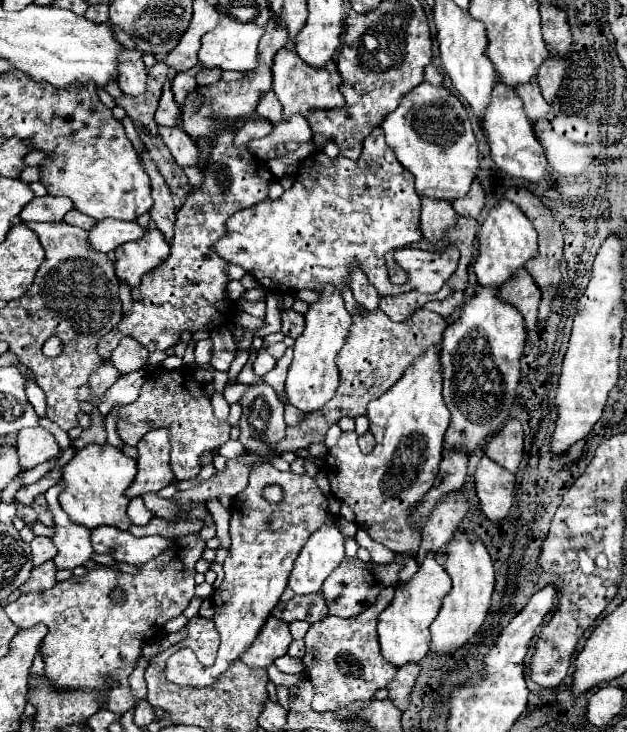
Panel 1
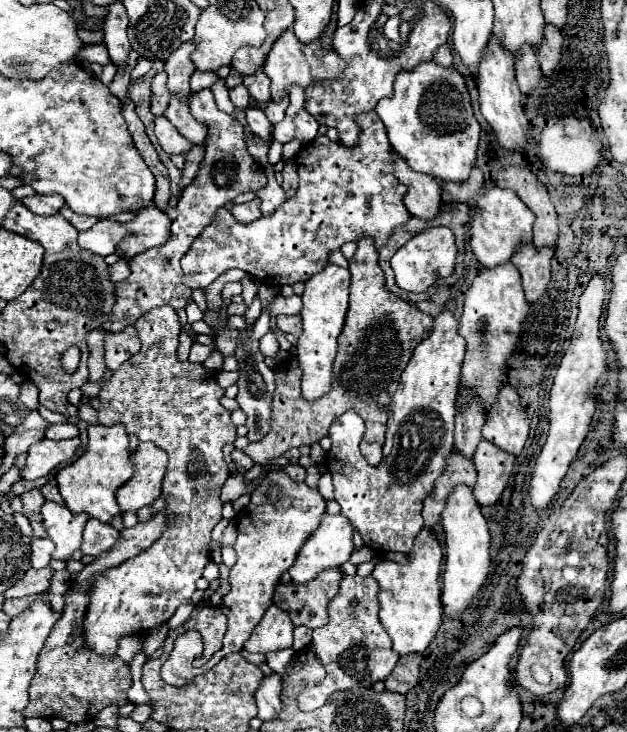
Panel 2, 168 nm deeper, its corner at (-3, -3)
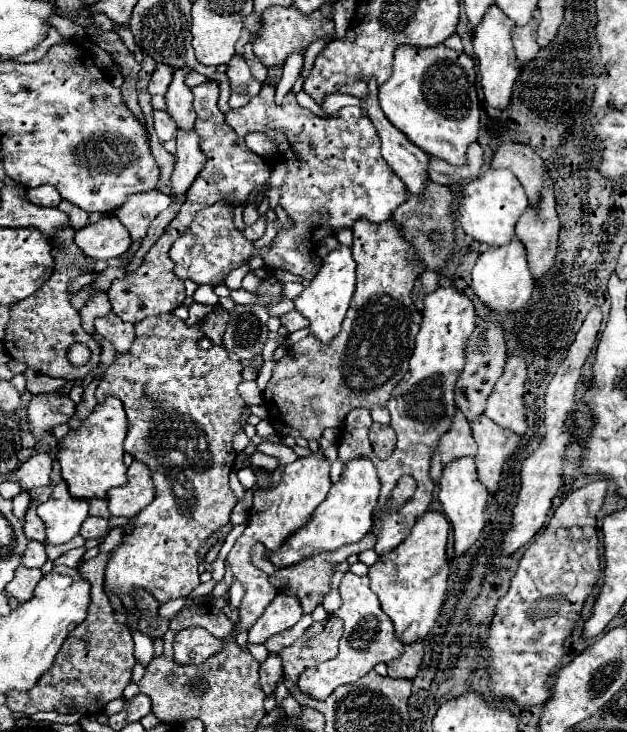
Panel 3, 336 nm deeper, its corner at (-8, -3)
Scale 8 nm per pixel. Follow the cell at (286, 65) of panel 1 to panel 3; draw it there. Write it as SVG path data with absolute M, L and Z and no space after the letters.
M273 6L273 8L267 8L263 14L263 30L253 40L253 52L263 62L265 68L283 68L285 58L289 54L307 52L311 42L315 42L319 38L327 38L327 36L329 36L329 40L335 40L333 38L333 20L325 18L321 14L321 10L315 14L309 14L309 16L303 16L295 6L289 6L289 8Z

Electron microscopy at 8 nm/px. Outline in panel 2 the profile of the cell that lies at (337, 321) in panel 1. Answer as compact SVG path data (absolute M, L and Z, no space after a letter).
M326 264L324 270L314 274L304 288L302 294L302 324L304 332L298 338L296 352L300 360L302 376L302 394L308 400L316 400L332 388L332 362L336 358L336 338L344 326L344 318L348 312L348 286L350 286L350 272L348 268Z

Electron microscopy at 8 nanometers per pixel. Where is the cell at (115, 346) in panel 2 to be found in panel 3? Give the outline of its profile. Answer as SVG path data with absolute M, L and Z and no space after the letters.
M109 314L105 318L97 318L95 330L103 338L107 338L119 354L129 352L129 346L133 344L133 338L135 338L135 326L131 322L123 322L115 314Z

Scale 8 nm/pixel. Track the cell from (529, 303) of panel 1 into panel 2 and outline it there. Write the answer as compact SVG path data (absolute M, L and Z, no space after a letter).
M532 242L520 246L520 250L512 256L512 264L522 274L522 286L528 302L536 302L546 292L550 282L550 260L554 256L552 246L536 248Z

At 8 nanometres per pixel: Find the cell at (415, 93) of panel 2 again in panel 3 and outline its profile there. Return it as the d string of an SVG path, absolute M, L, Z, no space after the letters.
M443 44L433 48L401 46L395 52L393 76L379 88L379 102L389 122L431 158L441 158L453 166L465 166L467 148L469 144L477 142L479 136L479 100L475 92L475 64L465 52L451 50Z

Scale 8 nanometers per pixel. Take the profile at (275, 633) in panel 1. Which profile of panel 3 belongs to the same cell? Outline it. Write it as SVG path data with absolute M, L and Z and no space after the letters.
M277 594L275 600L265 608L263 616L249 630L249 642L251 644L265 644L267 638L281 634L287 628L291 628L293 624L297 624L301 616L303 616L303 612L301 612L297 598Z

